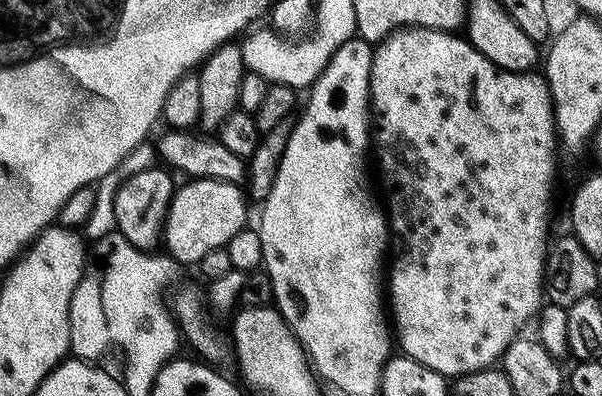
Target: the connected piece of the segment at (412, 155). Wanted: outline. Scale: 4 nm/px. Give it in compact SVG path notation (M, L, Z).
M407 26L399 30L394 30L380 42L376 43L373 51L373 63L371 64L371 80L369 81L369 97L371 99L371 110L375 115L375 150L377 146L377 166L381 169L381 186L385 189L384 209L387 211L387 225L391 231L392 237L397 238L401 246L392 247L391 258L393 254L393 267L387 270L387 302L391 307L391 322L395 327L395 338L401 341L400 349L409 358L419 360L419 364L427 364L435 372L445 375L446 379L452 380L458 374L470 374L476 370L483 370L492 367L494 363L504 354L515 339L522 333L521 330L529 321L534 321L535 315L543 306L543 279L545 277L545 260L547 251L551 245L549 238L549 201L553 198L553 177L557 174L557 158L559 159L559 143L557 141L557 132L553 120L553 97L549 94L549 84L544 77L537 72L526 72L516 74L510 70L500 70L487 56L483 56L472 46L464 37L448 30L432 30L426 26Z

